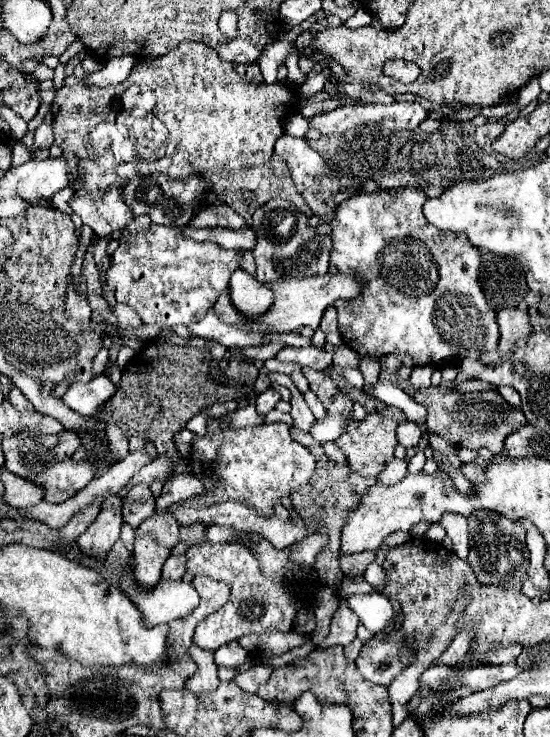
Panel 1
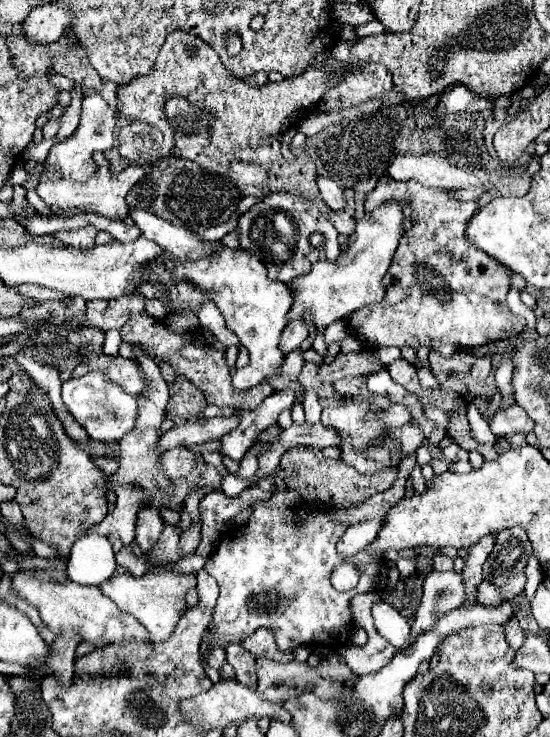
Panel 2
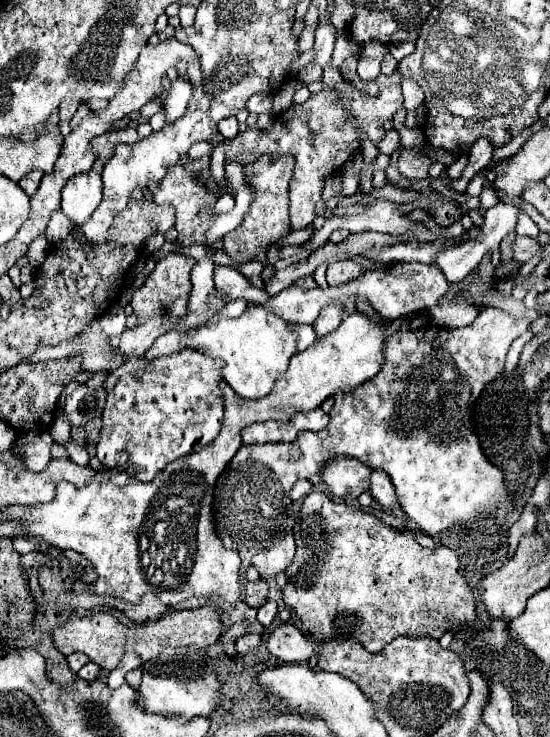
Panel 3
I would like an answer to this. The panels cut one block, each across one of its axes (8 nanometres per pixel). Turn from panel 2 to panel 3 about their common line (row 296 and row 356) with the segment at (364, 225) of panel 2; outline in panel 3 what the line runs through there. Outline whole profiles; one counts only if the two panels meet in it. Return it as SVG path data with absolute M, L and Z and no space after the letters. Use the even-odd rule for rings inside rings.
M354 312L342 320L340 328L330 332L330 336L320 338L316 344L306 348L304 352L296 352L290 360L288 370L278 378L272 392L264 398L256 400L242 400L224 380L220 384L222 398L224 398L224 420L220 434L190 456L178 458L168 464L154 482L140 482L138 478L130 476L126 470L100 470L94 480L82 488L76 488L70 482L60 482L56 486L56 496L48 504L36 504L28 510L22 518L24 536L44 538L48 544L58 546L60 550L76 550L84 558L88 558L96 568L96 582L84 584L74 582L72 590L76 594L94 592L94 594L108 594L130 604L138 604L138 600L146 592L154 592L164 604L174 606L188 598L198 596L218 596L226 606L236 604L240 600L240 586L238 586L238 570L240 570L240 556L238 552L230 552L222 546L214 532L212 524L212 492L218 474L226 468L230 458L236 454L240 440L240 430L254 422L266 420L286 420L286 416L296 412L308 412L318 408L328 396L332 396L338 388L350 392L358 384L370 380L382 366L384 354L384 322L374 322L372 318Z

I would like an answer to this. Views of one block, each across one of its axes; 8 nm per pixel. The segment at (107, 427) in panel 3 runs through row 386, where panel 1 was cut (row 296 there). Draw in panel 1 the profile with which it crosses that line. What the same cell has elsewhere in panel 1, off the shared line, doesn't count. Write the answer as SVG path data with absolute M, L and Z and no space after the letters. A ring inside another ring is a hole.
M136 216L124 226L118 250L110 256L106 284L114 290L118 302L134 306L144 324L158 324L162 328L174 328L180 324L190 326L192 322L202 320L214 306L216 298L226 292L232 272L240 268L242 254L244 252L240 250L222 250L222 246L214 242L194 242L190 238L182 238L182 228L178 226L158 226L146 216Z

